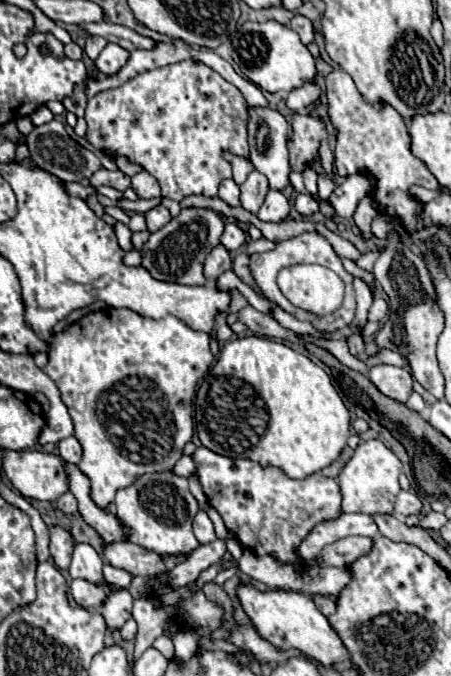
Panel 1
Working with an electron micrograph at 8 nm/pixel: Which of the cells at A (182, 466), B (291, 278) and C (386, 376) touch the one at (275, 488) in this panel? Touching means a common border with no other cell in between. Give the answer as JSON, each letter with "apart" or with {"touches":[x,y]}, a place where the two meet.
{"A":{"touches":[194,463]},"B":"apart","C":"apart"}

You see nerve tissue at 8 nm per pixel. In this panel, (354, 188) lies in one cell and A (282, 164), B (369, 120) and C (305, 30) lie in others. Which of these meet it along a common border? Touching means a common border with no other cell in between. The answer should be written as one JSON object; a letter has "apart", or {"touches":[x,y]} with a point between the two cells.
{"A":"apart","B":{"touches":[355,173]},"C":"apart"}

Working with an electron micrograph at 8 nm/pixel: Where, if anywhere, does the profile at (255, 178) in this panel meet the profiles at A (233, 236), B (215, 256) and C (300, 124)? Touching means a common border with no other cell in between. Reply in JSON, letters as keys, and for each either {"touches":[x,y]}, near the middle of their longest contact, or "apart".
{"A":"apart","B":"apart","C":"apart"}

